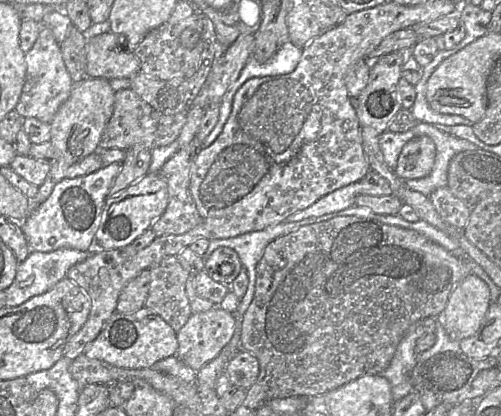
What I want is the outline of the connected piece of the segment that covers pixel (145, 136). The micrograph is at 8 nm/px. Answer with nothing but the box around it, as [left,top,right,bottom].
[99,89,187,150]

